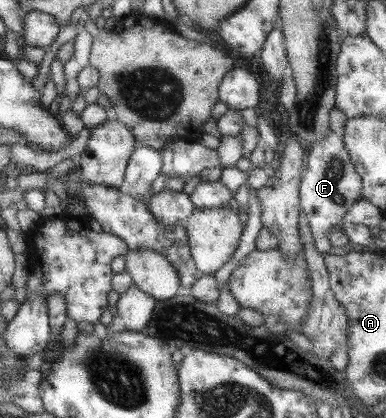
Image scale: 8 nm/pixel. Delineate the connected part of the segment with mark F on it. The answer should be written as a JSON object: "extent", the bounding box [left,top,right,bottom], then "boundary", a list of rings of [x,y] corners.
{"extent":[301,129,362,256],"boundary":[[[330,129],[326,138],[310,149],[305,171],[301,182],[301,211],[306,214],[318,252],[324,256],[331,247],[327,239],[330,228],[343,220],[356,200],[362,200],[361,177],[353,169],[343,140]]]}

